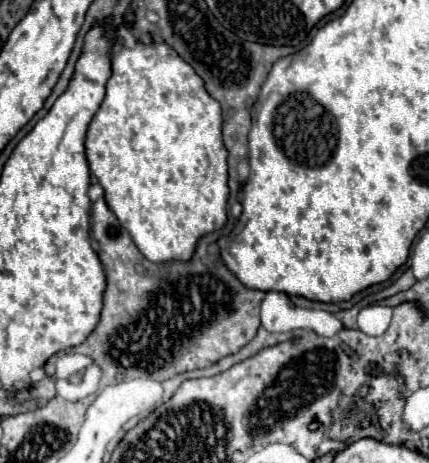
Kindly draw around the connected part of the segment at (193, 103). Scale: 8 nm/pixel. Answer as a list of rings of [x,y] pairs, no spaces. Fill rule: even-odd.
[[[137,42],[135,48],[123,48],[123,46],[113,48],[111,78],[107,82],[107,94],[89,124],[87,138],[85,138],[85,150],[87,150],[87,162],[91,168],[91,174],[99,180],[99,184],[105,190],[105,202],[107,202],[109,210],[117,216],[121,226],[131,234],[135,246],[147,260],[151,260],[151,262],[189,260],[195,250],[197,240],[207,232],[223,228],[223,224],[227,222],[225,208],[227,208],[229,186],[227,186],[227,150],[221,140],[221,104],[217,104],[217,100],[213,100],[213,96],[209,96],[209,92],[205,92],[205,82],[201,80],[201,76],[197,76],[197,72],[193,72],[193,68],[185,60],[181,60],[181,56],[177,56],[177,52],[173,48],[169,48],[169,44]]]

